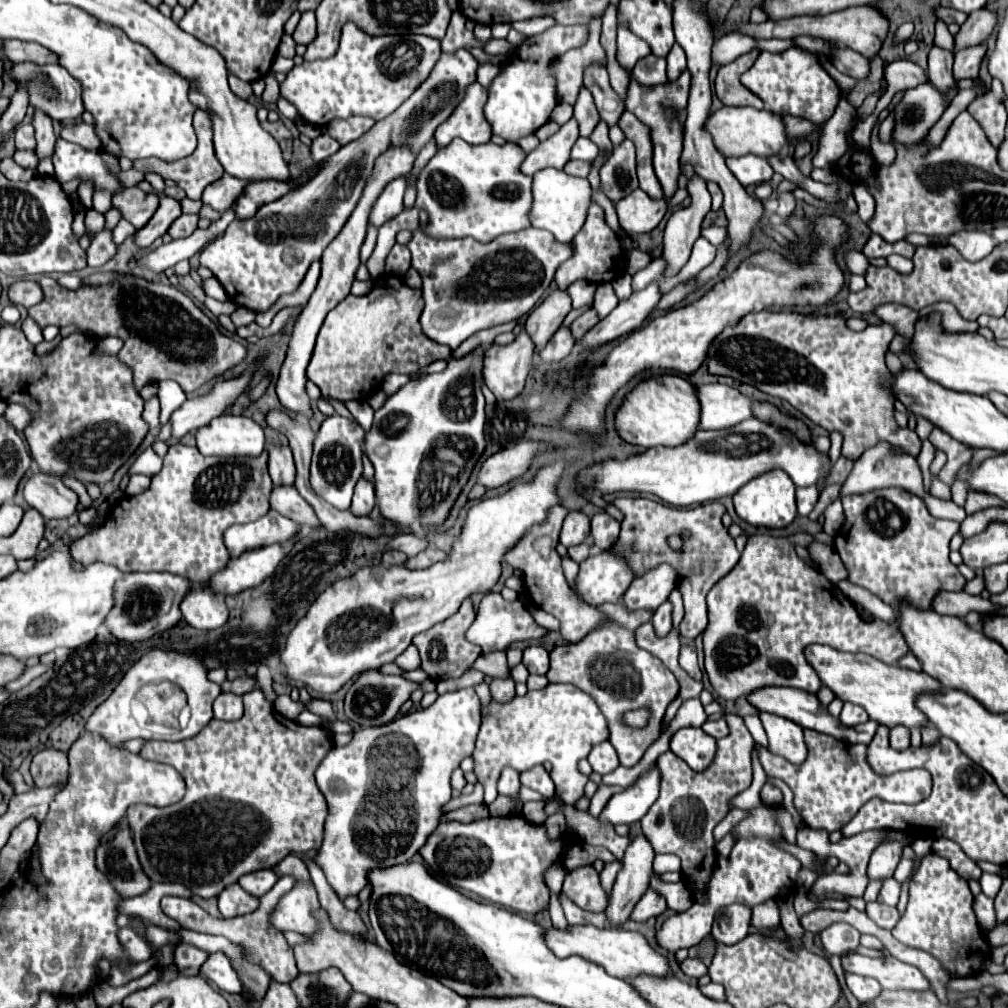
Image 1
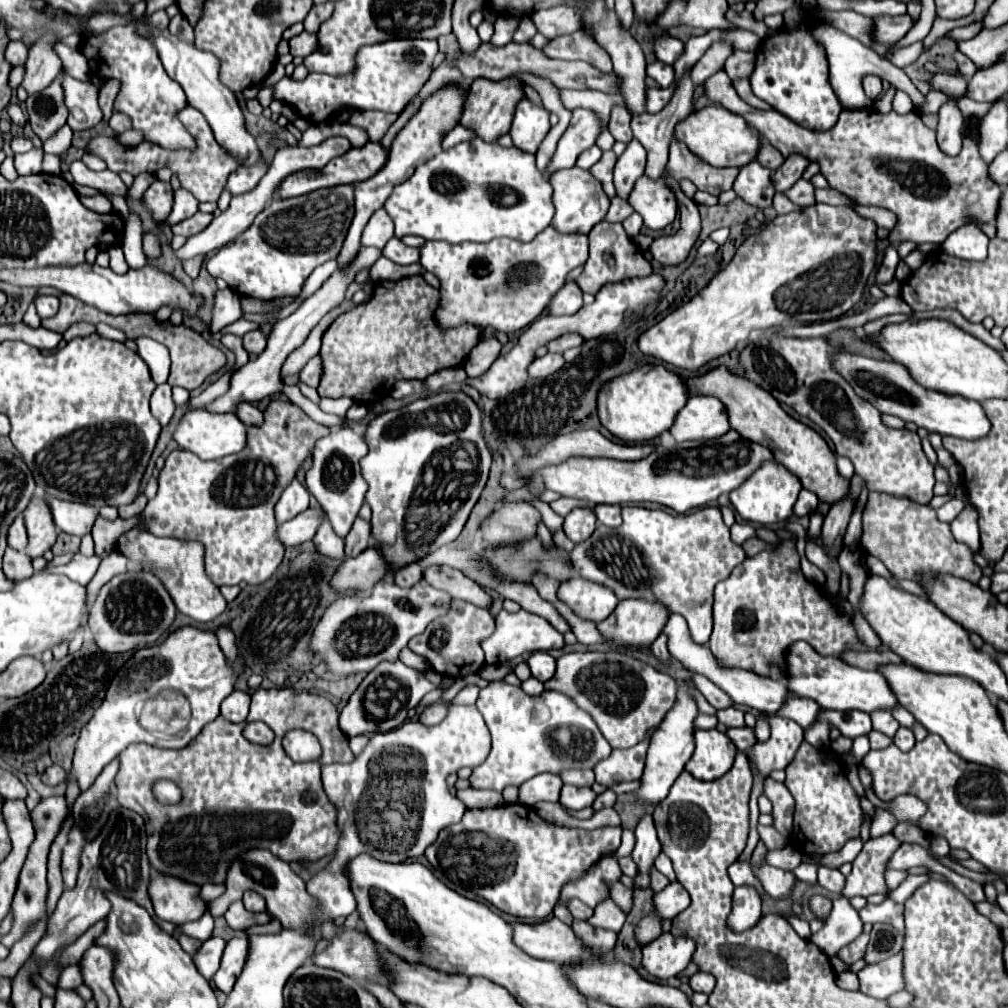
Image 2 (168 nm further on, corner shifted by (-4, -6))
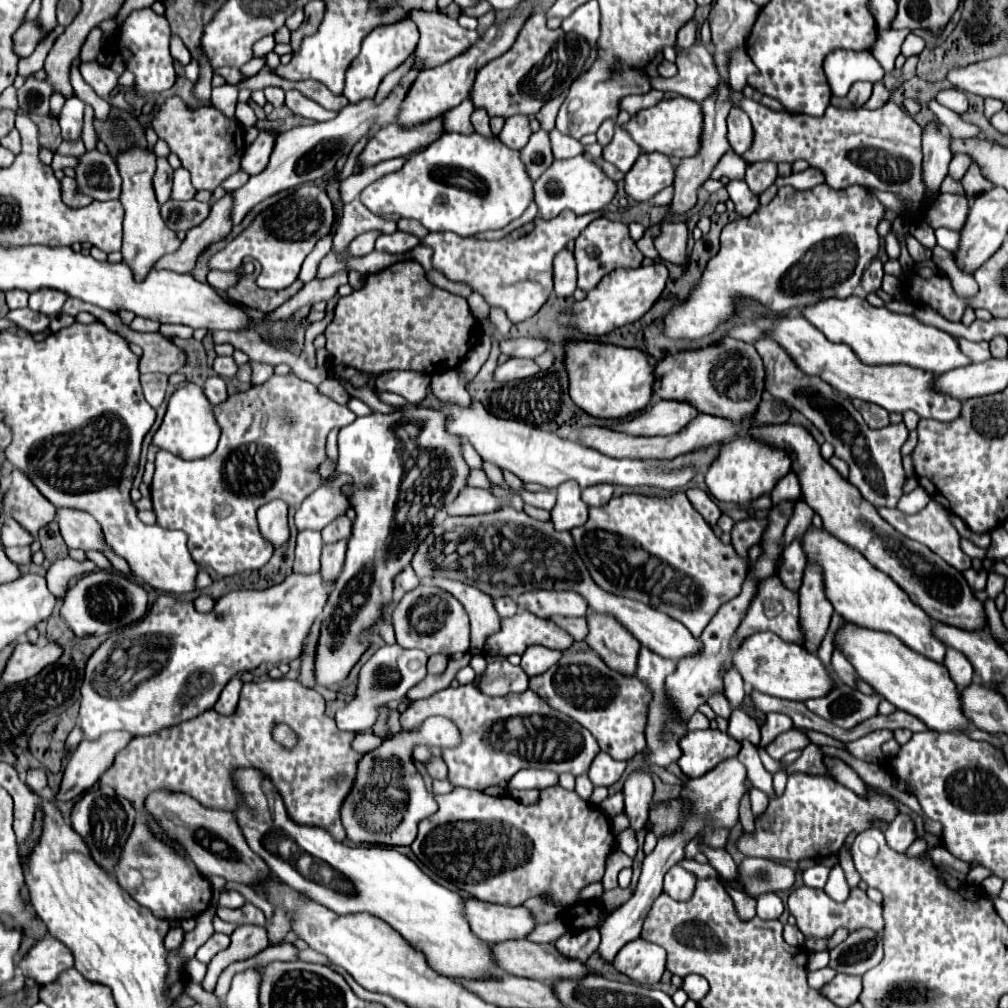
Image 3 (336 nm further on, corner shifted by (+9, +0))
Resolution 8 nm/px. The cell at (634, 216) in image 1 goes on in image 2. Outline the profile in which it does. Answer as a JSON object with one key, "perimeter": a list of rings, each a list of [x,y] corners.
{"perimeter":[[[642,175],[636,181],[628,201],[634,211],[642,215],[644,225],[650,229],[664,229],[666,225],[670,225],[678,209],[676,195],[664,177],[650,179]]]}

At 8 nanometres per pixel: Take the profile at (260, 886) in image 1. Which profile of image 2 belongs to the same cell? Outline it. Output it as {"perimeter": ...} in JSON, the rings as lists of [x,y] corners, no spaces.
{"perimeter":[[[246,891],[244,897],[242,897],[242,903],[248,911],[252,913],[260,913],[260,911],[266,911],[266,901],[262,897],[258,897],[258,893],[252,893],[252,891]]]}

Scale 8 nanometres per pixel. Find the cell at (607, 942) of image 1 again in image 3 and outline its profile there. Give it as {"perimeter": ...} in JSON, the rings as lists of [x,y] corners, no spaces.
{"perimeter":[[[467,899],[465,911],[473,933],[491,945],[511,939],[527,939],[527,935],[537,927],[535,915],[523,905],[505,907]]]}

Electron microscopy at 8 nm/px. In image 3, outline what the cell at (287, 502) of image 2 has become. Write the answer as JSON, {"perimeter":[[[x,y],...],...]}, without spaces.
{"perimeter":[[[273,499],[267,505],[263,505],[257,511],[257,523],[261,527],[261,533],[275,545],[283,545],[289,539],[289,529],[287,529],[287,509],[285,501]]]}

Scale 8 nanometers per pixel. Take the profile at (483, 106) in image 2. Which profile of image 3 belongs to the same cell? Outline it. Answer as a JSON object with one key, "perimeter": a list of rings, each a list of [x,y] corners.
{"perimeter":[[[533,13],[521,27],[513,47],[477,71],[471,101],[475,109],[485,109],[489,117],[537,113],[545,101],[561,95],[573,83],[581,73],[589,51],[591,47],[587,41],[577,35],[563,33],[561,29],[547,29],[545,13]]]}

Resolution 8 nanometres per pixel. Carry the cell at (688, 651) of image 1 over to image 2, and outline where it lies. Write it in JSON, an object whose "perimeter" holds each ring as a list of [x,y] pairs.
{"perimeter":[[[694,675],[692,681],[696,683],[698,691],[708,699],[708,703],[714,705],[716,709],[728,709],[728,707],[732,707],[732,699],[722,689],[718,689],[710,679],[706,679],[702,675]]]}

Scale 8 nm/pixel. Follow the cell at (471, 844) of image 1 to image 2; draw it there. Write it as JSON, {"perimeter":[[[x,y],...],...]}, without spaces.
{"perimeter":[[[512,803],[500,805],[494,809],[468,809],[460,823],[450,825],[440,831],[438,839],[426,849],[426,859],[432,869],[450,889],[462,893],[462,889],[470,891],[476,897],[486,899],[496,909],[510,913],[522,919],[546,919],[552,915],[554,905],[560,897],[560,889],[580,879],[594,863],[598,863],[608,853],[614,853],[620,845],[622,827],[600,827],[594,831],[576,829],[576,827],[560,827],[544,821],[534,807]]]}

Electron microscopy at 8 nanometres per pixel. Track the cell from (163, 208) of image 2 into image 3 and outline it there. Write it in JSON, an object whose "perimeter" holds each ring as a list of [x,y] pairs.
{"perimeter":[[[157,159],[157,171],[153,175],[153,189],[155,189],[155,197],[157,197],[157,201],[161,205],[165,201],[169,201],[169,195],[171,195],[171,177],[173,177],[173,169],[169,167],[167,159]]]}

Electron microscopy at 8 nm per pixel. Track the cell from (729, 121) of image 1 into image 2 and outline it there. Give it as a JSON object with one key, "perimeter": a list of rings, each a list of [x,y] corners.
{"perimeter":[[[708,105],[700,111],[692,111],[686,119],[676,125],[674,137],[684,143],[692,153],[696,153],[696,157],[700,157],[712,167],[742,167],[754,161],[758,145],[762,141],[740,115],[734,115],[718,105]]]}

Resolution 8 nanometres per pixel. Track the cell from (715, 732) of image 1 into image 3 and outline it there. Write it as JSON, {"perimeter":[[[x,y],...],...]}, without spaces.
{"perimeter":[[[735,709],[729,717],[727,733],[737,741],[749,741],[753,745],[759,743],[759,725],[753,717],[743,713],[741,709]]]}

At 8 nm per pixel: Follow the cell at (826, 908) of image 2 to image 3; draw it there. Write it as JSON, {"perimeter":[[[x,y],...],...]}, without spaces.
{"perimeter":[[[799,887],[791,891],[791,915],[797,919],[797,927],[805,937],[817,935],[817,937],[829,937],[833,935],[839,927],[847,927],[849,931],[861,929],[861,927],[871,927],[875,931],[883,931],[885,921],[883,921],[883,905],[871,901],[865,891],[859,887],[851,889],[851,895],[843,903],[835,903],[825,895],[823,889],[811,889],[811,887]]]}

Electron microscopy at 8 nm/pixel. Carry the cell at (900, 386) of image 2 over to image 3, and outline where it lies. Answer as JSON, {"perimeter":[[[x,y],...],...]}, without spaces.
{"perimeter":[[[779,317],[769,327],[769,337],[777,341],[799,365],[799,369],[807,375],[817,375],[829,385],[833,385],[839,393],[845,393],[851,399],[861,399],[867,403],[875,403],[889,413],[905,413],[915,411],[921,419],[937,419],[937,421],[955,421],[961,415],[961,401],[949,395],[943,395],[935,389],[935,377],[923,369],[911,369],[907,365],[865,365],[853,353],[849,345],[831,343],[825,339],[819,329],[815,329],[803,317]]]}

